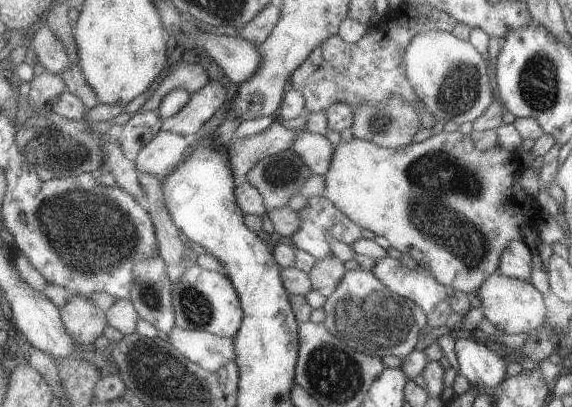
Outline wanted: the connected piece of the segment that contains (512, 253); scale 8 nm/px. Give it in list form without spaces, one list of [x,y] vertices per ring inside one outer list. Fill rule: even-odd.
[[[508,240],[500,252],[497,272],[514,279],[527,280],[531,272],[532,252],[522,240]]]

